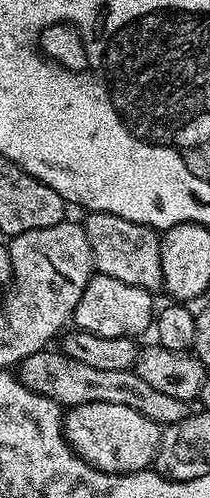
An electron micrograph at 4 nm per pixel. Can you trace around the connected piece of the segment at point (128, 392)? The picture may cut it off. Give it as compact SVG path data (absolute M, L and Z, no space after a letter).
M45 349L30 357L21 359L18 364L18 378L39 395L53 399L61 408L71 409L82 403L106 401L110 405L130 405L142 417L150 417L150 421L161 425L177 423L190 413L185 400L169 397L166 393L154 389L135 370L119 371L118 369L94 369L94 365L86 365L74 357L64 354L63 350Z

